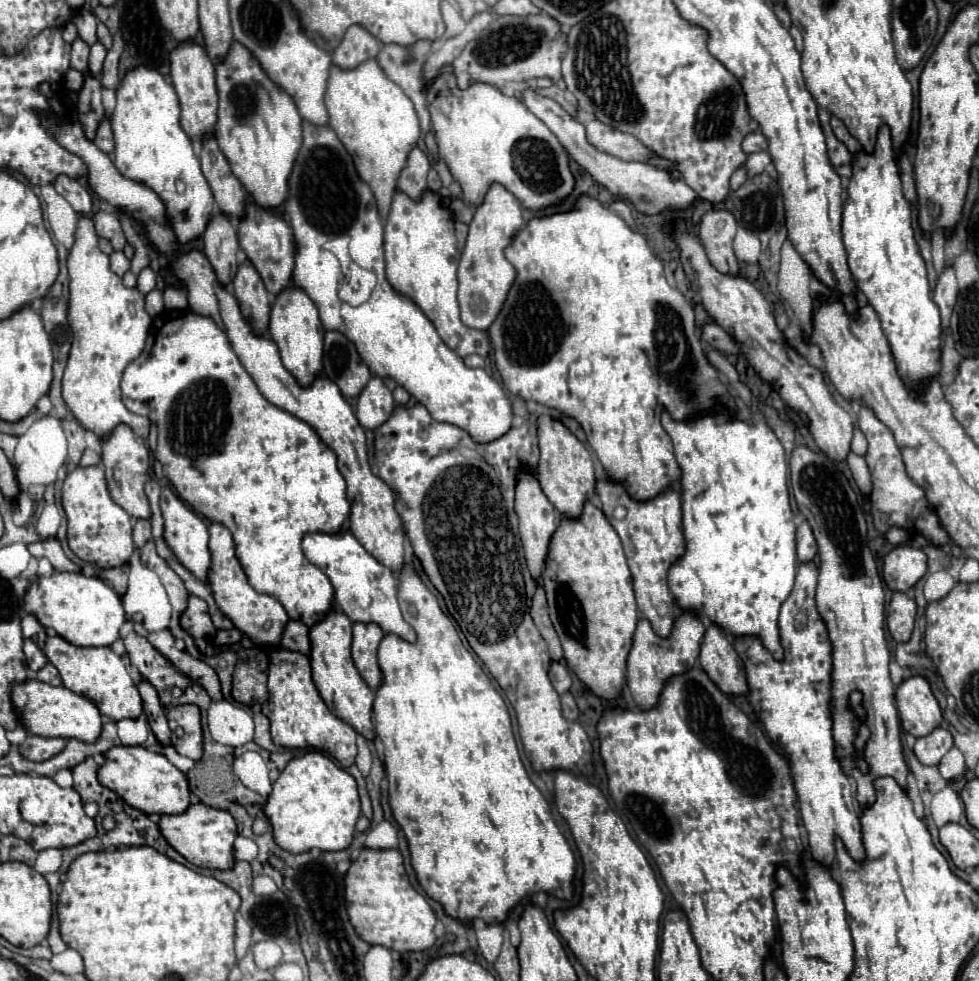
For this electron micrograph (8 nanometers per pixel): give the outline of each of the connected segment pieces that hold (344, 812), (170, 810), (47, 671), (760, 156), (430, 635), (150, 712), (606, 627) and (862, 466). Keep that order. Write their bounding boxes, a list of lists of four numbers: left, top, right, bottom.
[[264,752,360,854],[98,746,190,814],[36,664,62,686],[746,150,770,174],[374,564,576,924],[138,680,170,744],[542,502,640,698],[846,454,872,496]]

